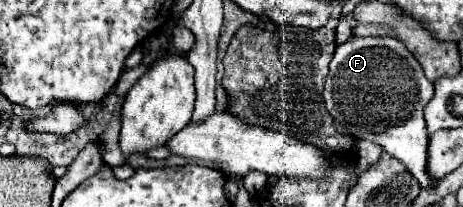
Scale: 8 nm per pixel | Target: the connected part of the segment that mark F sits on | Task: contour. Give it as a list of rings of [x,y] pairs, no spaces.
[[[350,37],[346,43],[338,45],[334,51],[334,59],[330,63],[330,73],[324,85],[324,103],[328,113],[334,117],[336,127],[342,135],[348,135],[354,141],[366,139],[376,145],[382,145],[386,153],[400,159],[408,171],[418,179],[422,187],[432,187],[424,173],[426,149],[428,149],[428,133],[424,123],[424,107],[434,97],[434,85],[426,79],[424,69],[416,61],[416,57],[408,51],[408,47],[396,37]]]

